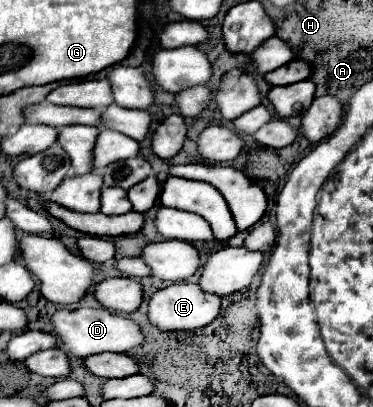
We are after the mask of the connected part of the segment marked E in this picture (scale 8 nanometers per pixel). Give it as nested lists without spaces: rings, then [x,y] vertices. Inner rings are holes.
[[[172,284],[158,290],[148,304],[148,318],[160,330],[196,330],[210,324],[222,306],[222,298],[210,292],[204,292],[198,284]]]

